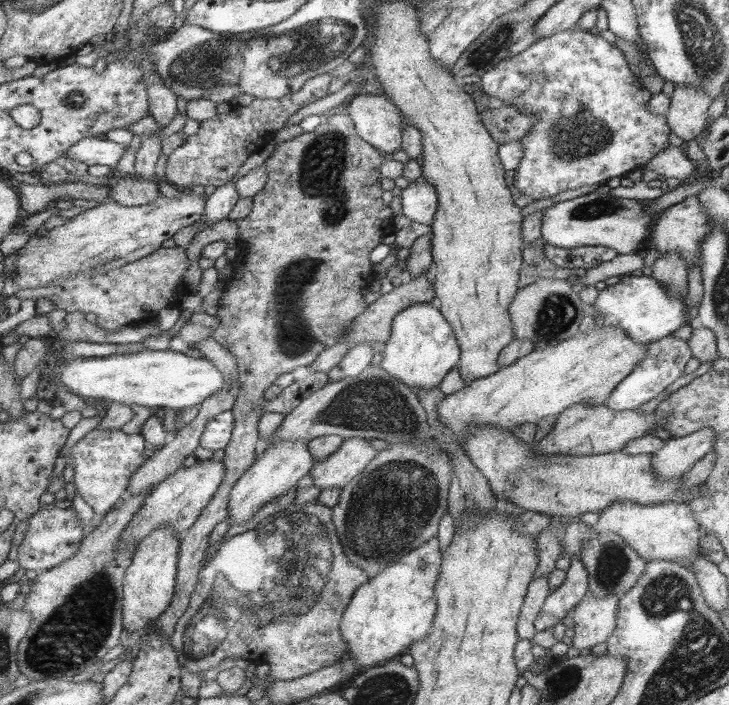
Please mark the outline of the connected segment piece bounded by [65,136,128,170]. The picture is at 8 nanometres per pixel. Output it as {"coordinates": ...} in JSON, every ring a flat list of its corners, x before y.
{"coordinates":[[92,136,84,138,76,145,72,145,65,156,74,160,81,160,88,166,102,164,102,166,109,166,110,169,114,170,127,148,128,144,122,146,118,142]]}

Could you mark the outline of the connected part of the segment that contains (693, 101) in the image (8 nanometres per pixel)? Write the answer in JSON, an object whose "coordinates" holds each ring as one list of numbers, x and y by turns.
{"coordinates":[[676,85,664,116,672,132,685,142,694,140,706,128,712,99,700,89]]}

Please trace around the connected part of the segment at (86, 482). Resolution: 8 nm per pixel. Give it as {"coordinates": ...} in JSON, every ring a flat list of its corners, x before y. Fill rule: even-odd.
{"coordinates":[[94,429,78,441,68,454,68,462,74,464,74,484,76,494,80,495,93,509,96,514,110,513,115,505,123,498,126,488,130,485,132,476,138,472,140,466,146,461,146,444,141,433,128,434,120,429]]}

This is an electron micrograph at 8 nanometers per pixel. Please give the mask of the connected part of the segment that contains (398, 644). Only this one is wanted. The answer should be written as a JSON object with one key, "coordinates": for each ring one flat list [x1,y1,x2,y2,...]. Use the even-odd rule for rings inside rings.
{"coordinates":[[436,536,420,545,420,549,412,550,397,563,382,569,364,586,360,585,360,590,356,589,356,598,351,598,348,614,343,614,344,622,340,621,340,626,344,626,344,638,348,638,345,656,355,660,359,672,404,655,406,648,431,632,437,613,434,585,439,579,441,557]]}

